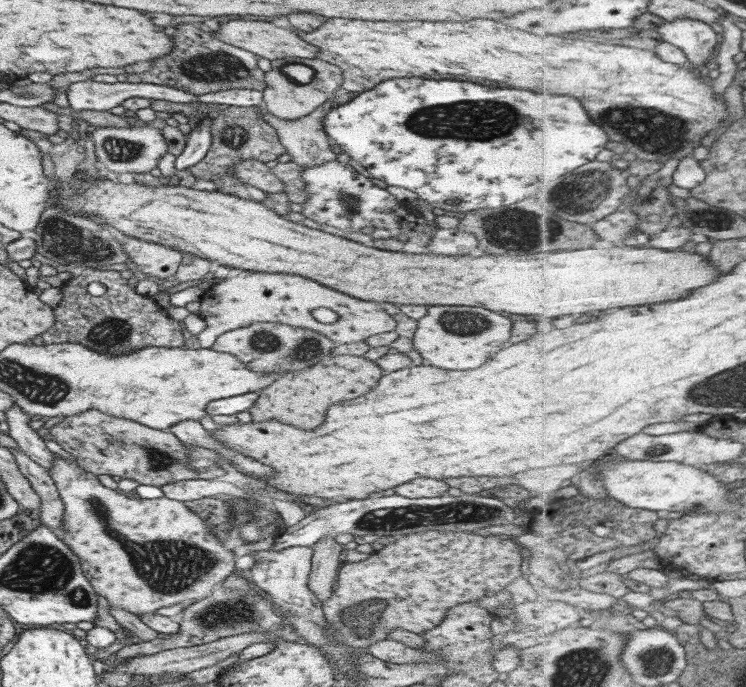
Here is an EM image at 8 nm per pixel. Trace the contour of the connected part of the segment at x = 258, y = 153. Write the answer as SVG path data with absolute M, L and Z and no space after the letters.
M209 103L205 108L209 110L206 116L212 118L209 127L211 144L204 158L189 168L196 180L210 180L221 187L221 192L229 193L231 186L242 185L234 176L228 174L231 165L243 159L255 159L265 163L285 153L275 130L260 117L259 105L245 108L228 106L218 111Z

